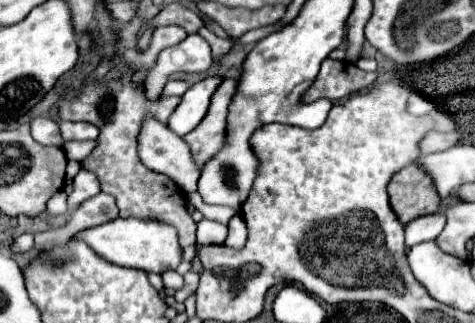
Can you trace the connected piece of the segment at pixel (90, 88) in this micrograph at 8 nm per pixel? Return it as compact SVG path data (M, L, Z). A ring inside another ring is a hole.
M132 74L128 76L122 76L120 80L114 80L106 86L98 86L98 82L86 82L82 86L82 92L78 94L78 98L74 98L72 102L62 102L60 104L60 116L64 120L70 120L70 122L92 122L98 130L100 130L100 136L96 140L96 146L94 150L90 152L90 156L86 160L82 160L82 168L88 170L88 172L94 172L100 180L100 188L102 192L106 194L112 194L116 198L116 206L120 210L120 218L144 218L144 220L162 220L162 222L168 222L172 224L176 230L178 230L178 242L182 248L186 246L192 246L196 244L196 222L186 214L186 194L176 186L174 180L170 180L168 176L164 174L156 174L156 172L150 172L140 160L138 160L138 154L136 154L136 136L140 132L140 122L146 114L152 114L156 116L160 122L166 124L168 116L172 114L172 110L178 106L180 98L178 96L168 96L168 98L158 98L156 102L148 102L144 98L144 90L136 90L132 86Z

